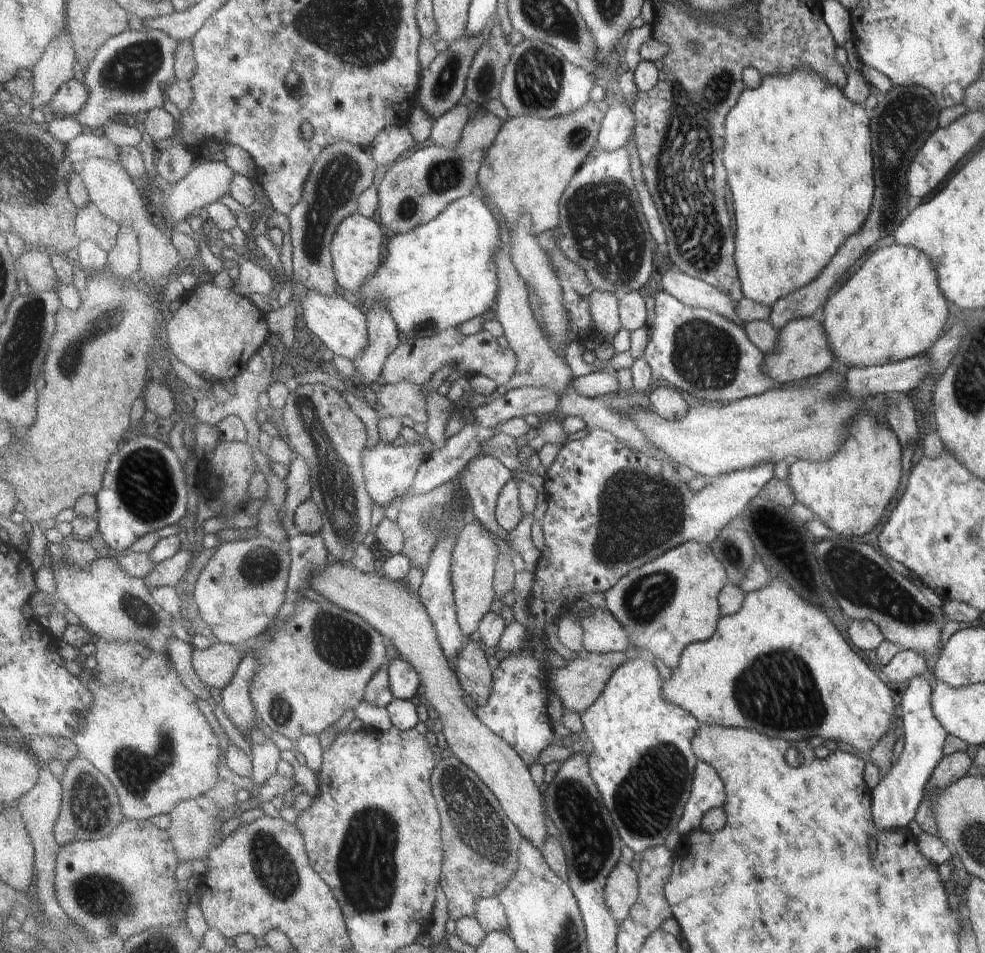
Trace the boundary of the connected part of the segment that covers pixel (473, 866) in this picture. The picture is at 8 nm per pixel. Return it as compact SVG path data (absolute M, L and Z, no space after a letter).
M452 755L439 758L432 774L431 786L442 815L442 838L445 842L445 860L440 886L448 900L450 918L454 921L476 916L476 902L480 898L497 896L513 880L520 867L520 850L523 835L503 810L495 793L466 763Z

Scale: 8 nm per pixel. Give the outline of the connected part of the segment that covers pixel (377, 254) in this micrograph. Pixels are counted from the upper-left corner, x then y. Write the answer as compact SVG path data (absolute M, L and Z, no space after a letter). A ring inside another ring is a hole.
M359 212L347 217L339 225L331 245L331 252L340 290L351 291L354 295L358 294L359 289L366 284L366 278L373 277L381 268L388 238L389 235L379 220L367 218Z

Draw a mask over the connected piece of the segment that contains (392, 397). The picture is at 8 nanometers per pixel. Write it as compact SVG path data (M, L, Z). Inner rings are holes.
M407 381L386 383L376 394L378 404L375 412L379 417L408 415L419 424L429 420L427 401L421 385Z

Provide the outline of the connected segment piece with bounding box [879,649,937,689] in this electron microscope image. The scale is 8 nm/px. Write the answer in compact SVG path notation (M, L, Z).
M901 649L896 652L879 672L884 679L897 682L913 677L923 677L929 683L930 689L935 686L937 681L927 669L923 655L909 649Z

